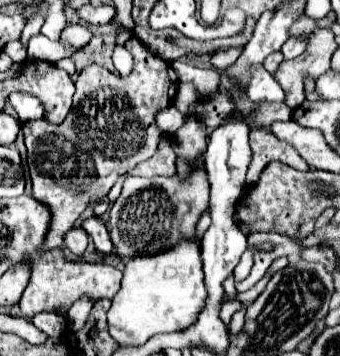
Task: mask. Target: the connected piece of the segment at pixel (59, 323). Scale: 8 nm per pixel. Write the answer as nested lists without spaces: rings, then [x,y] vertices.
[[[44,312],[38,314],[30,320],[36,328],[40,328],[42,332],[46,332],[50,338],[62,338],[66,334],[66,318],[60,314],[52,314],[52,312]]]

